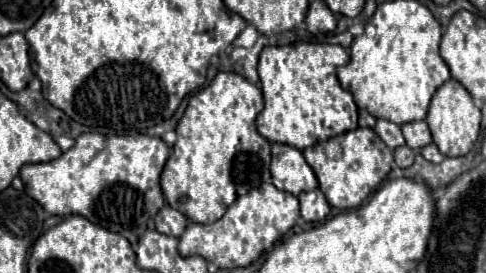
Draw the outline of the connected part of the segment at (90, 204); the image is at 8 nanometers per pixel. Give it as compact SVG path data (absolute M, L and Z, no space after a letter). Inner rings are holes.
M81 134L75 146L63 152L57 160L45 164L25 164L21 180L27 194L37 200L49 214L69 216L81 214L89 222L125 236L137 246L139 232L155 218L165 204L159 178L169 158L169 146L155 136L103 136Z

